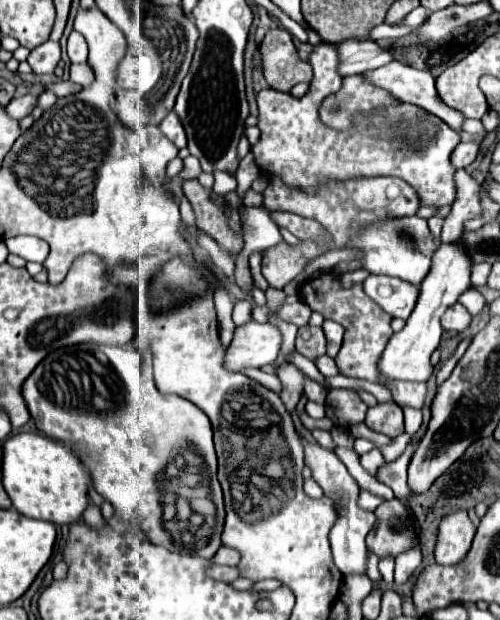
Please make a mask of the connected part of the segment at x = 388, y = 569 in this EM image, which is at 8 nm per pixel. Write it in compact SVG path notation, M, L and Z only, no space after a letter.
M382 558L380 564L378 564L378 570L380 570L382 580L386 582L386 586L392 588L392 584L394 584L394 578L392 578L392 574L394 574L394 558Z

